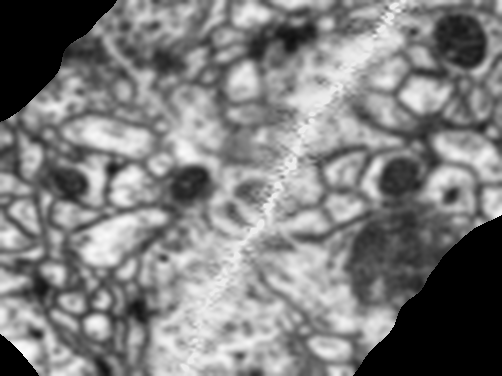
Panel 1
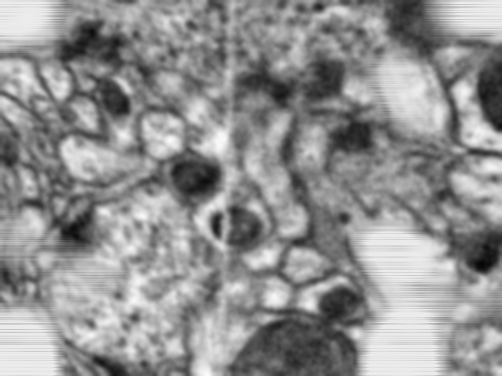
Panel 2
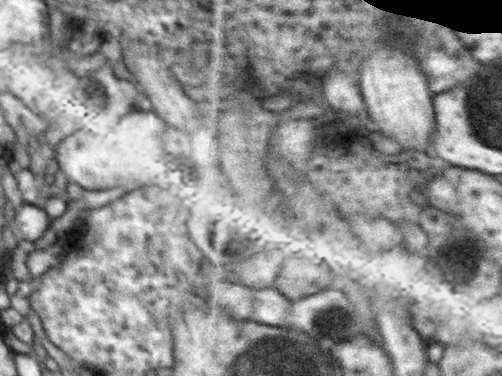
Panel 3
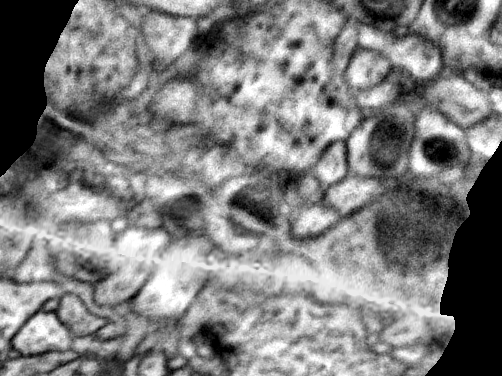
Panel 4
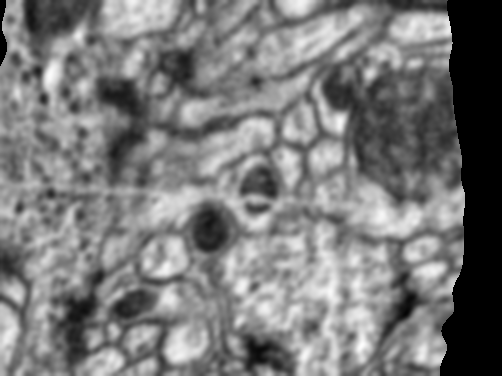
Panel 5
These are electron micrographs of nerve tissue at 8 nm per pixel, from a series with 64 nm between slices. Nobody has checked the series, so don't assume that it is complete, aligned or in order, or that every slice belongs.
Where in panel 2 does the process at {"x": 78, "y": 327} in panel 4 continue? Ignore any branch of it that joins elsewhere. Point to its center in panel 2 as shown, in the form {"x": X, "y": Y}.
{"x": 61, "y": 82}

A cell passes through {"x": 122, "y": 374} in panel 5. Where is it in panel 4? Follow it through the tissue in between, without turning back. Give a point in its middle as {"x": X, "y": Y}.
{"x": 44, "y": 331}

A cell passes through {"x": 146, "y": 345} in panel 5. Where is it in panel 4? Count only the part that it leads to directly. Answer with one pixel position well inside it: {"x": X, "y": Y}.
{"x": 124, "y": 284}

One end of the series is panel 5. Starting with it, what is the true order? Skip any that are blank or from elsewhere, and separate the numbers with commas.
5, 2, 3, 1, 4

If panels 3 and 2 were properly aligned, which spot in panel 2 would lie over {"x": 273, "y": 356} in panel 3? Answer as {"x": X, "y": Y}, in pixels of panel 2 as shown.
{"x": 285, "y": 342}

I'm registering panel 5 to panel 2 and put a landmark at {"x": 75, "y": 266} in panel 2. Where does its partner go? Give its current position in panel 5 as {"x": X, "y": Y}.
{"x": 293, "y": 351}

